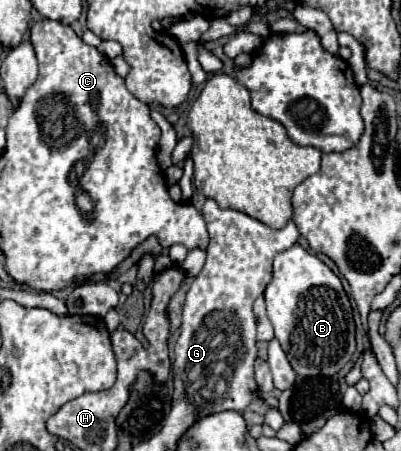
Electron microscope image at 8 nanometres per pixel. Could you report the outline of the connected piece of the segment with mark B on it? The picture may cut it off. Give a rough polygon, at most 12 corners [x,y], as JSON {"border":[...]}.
{"border":[[300,244],[276,254],[274,338],[300,378],[356,352],[340,278]]}

